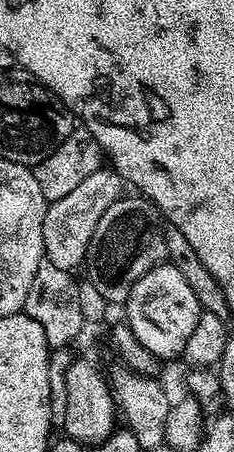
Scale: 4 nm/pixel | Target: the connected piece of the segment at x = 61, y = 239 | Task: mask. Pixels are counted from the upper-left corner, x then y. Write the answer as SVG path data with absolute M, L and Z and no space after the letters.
M103 165L92 177L87 177L72 193L60 197L60 201L49 204L44 213L44 259L56 265L56 269L73 272L74 267L81 268L86 261L88 245L100 217L108 213L110 206L123 198L124 180L117 171Z

